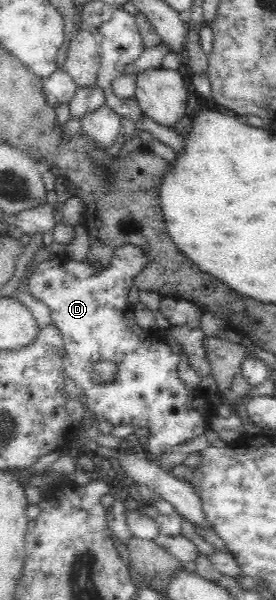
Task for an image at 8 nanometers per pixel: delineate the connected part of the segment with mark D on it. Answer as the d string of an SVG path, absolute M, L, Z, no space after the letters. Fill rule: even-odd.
M128 244L116 249L114 259L106 268L97 268L87 261L71 260L64 253L36 266L27 286L36 299L43 301L49 307L52 323L60 330L63 337L65 351L63 372L78 388L82 389L87 407L95 414L96 421L107 421L112 429L117 425L148 429L144 447L139 451L144 453L146 460L161 467L159 457L175 445L194 439L210 429L210 419L213 415L206 413L198 405L189 404L201 391L189 389L179 379L176 372L179 355L160 338L159 334L141 328L134 322L134 306L128 301L128 293L133 287L132 280L135 275L138 275L147 264L148 258L145 252L140 247ZM104 359L113 361L117 365L118 375L114 381L94 383L91 381L90 372L97 361Z

